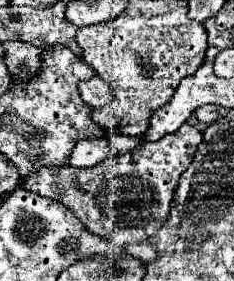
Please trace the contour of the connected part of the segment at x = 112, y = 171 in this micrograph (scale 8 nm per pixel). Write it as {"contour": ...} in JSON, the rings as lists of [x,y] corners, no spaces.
{"contour":[[[184,124],[178,132],[168,134],[162,140],[156,140],[156,142],[142,140],[140,150],[134,154],[116,154],[116,156],[96,164],[94,168],[72,168],[72,166],[40,168],[38,172],[30,174],[22,182],[22,186],[30,192],[38,192],[40,196],[46,196],[46,198],[52,198],[52,200],[64,204],[66,208],[70,208],[76,214],[76,218],[90,232],[124,248],[124,244],[140,244],[148,238],[152,238],[158,232],[158,228],[164,226],[164,220],[168,220],[168,212],[170,212],[170,204],[172,204],[178,180],[180,180],[182,172],[190,166],[200,142],[202,142],[202,134],[194,126]]]}

